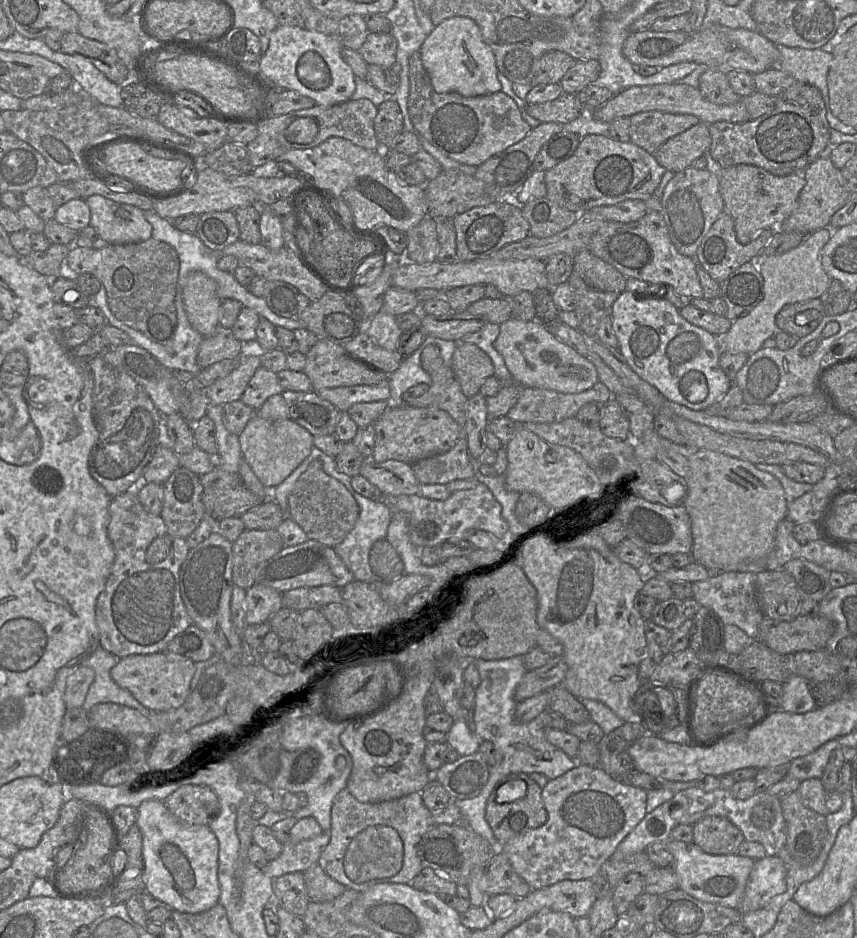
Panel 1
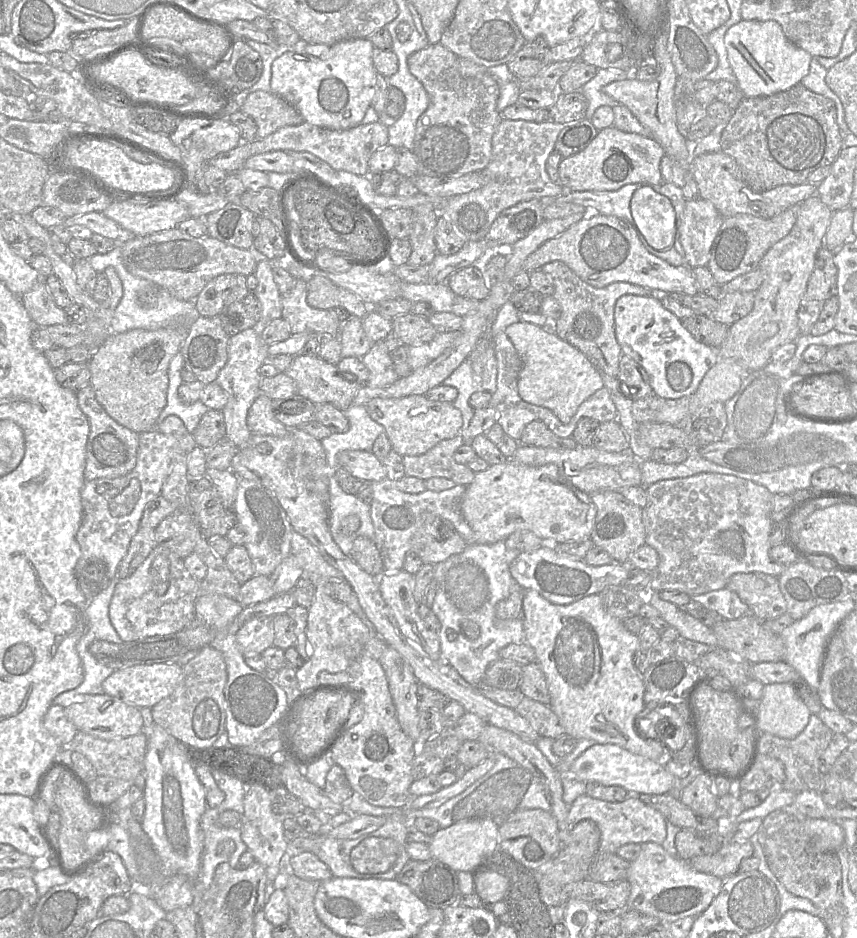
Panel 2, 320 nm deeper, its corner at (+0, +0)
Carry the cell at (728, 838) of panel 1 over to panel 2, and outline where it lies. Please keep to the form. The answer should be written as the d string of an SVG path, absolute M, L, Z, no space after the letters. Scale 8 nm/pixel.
M725 841L715 854L693 857L689 863L697 871L726 879L740 870L743 859L754 855L750 841Z

